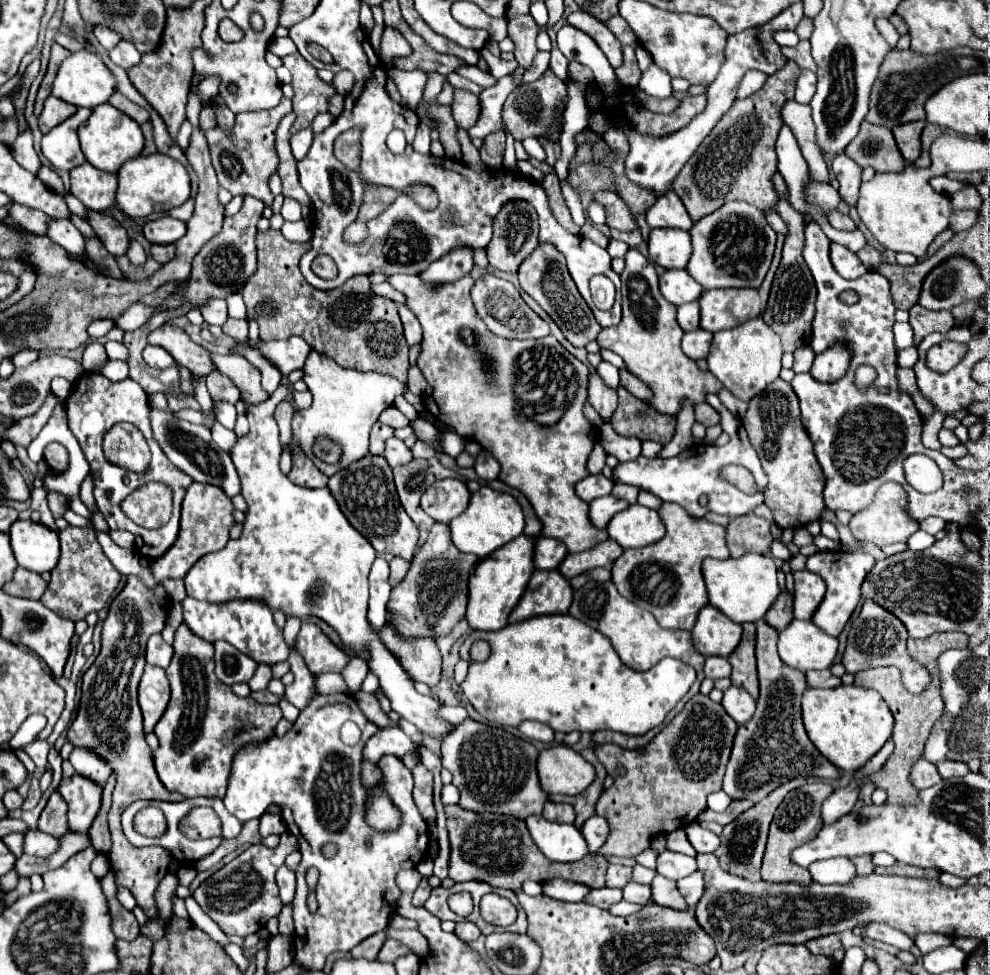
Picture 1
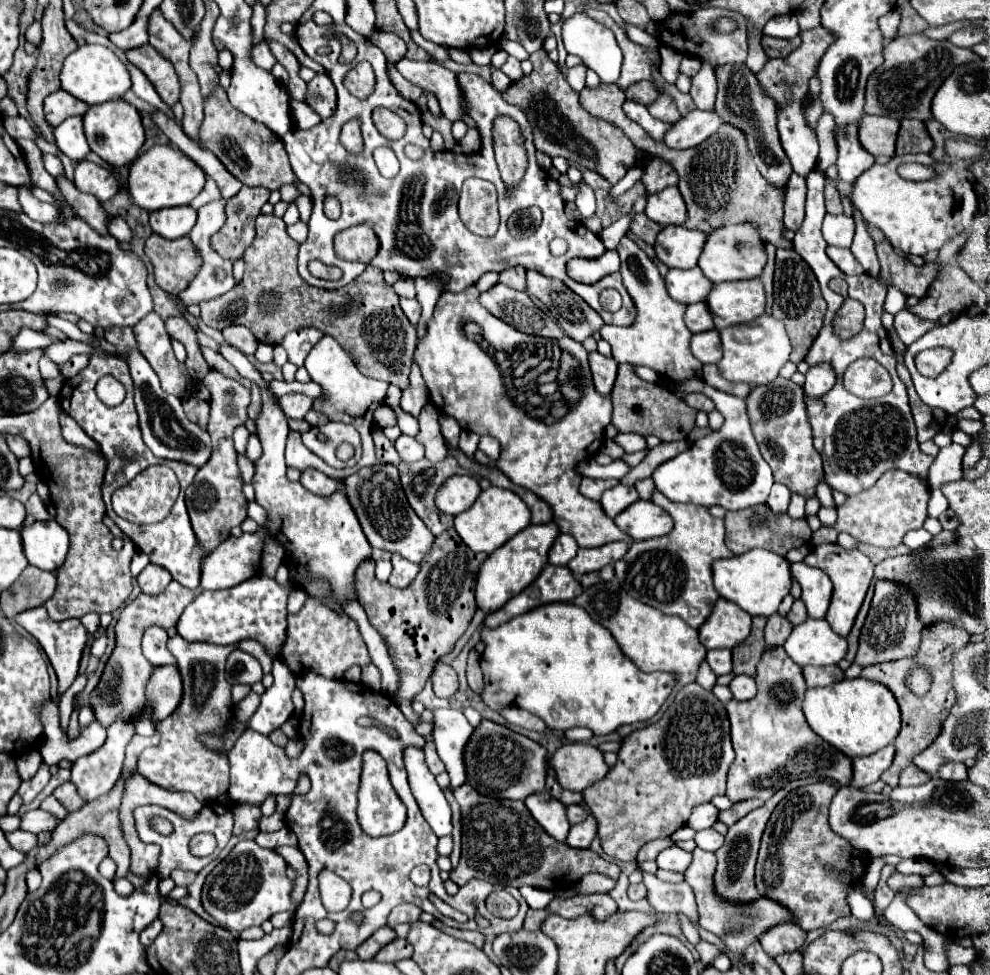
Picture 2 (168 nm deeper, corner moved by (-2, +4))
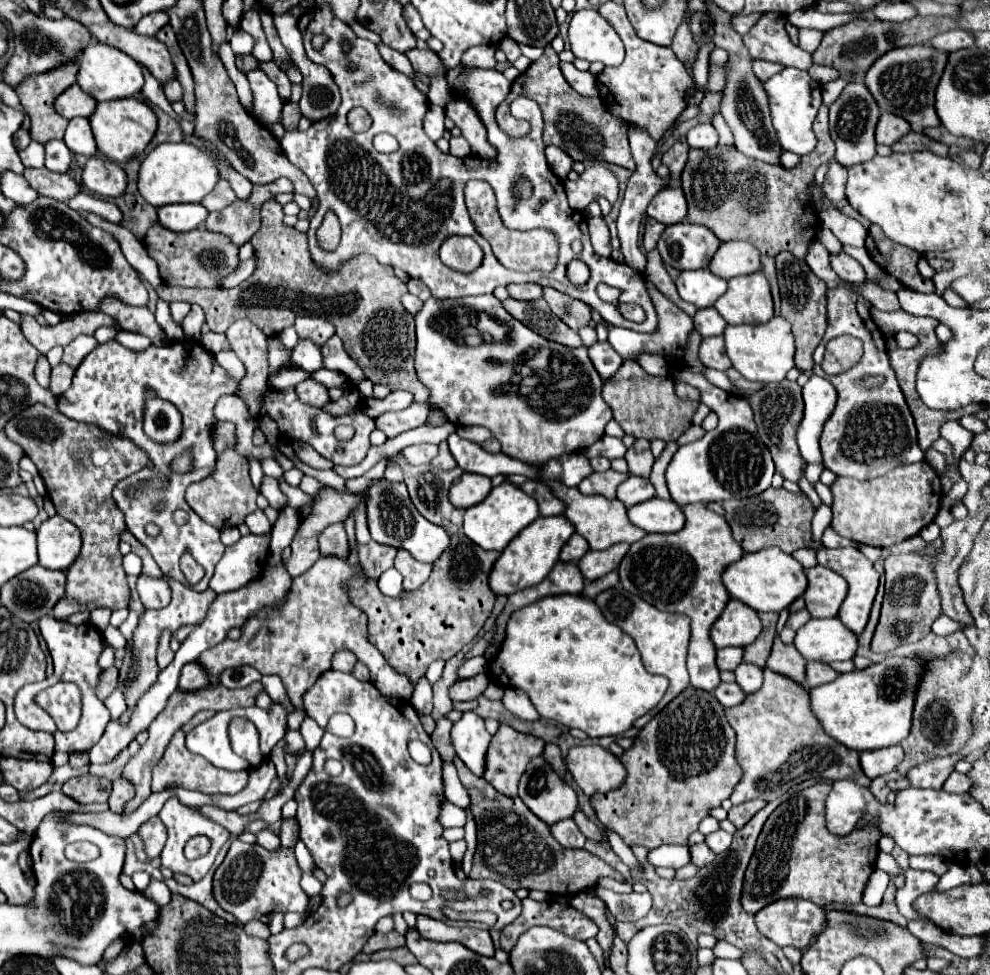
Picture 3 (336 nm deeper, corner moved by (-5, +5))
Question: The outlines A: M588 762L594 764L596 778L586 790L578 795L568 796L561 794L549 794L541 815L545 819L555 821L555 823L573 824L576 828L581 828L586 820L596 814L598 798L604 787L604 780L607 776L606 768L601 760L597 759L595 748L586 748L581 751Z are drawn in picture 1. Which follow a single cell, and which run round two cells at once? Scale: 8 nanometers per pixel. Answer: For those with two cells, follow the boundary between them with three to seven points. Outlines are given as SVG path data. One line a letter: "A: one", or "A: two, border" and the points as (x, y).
A: two, border (549, 800), (569, 803), (574, 809), (573, 823)

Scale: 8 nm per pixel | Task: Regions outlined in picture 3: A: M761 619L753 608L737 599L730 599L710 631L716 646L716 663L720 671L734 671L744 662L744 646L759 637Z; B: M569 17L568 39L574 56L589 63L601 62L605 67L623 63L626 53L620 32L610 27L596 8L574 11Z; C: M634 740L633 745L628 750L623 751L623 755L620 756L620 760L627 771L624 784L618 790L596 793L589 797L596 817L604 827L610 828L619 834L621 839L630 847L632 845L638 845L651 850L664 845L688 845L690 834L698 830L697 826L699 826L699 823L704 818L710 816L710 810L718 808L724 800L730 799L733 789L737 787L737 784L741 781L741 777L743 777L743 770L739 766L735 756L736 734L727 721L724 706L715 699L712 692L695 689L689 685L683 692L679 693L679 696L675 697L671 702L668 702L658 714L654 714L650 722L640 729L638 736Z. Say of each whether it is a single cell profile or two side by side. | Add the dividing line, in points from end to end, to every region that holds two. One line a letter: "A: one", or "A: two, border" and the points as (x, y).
A: two, border (743, 647), (726, 646), (716, 649)
B: one
C: one

